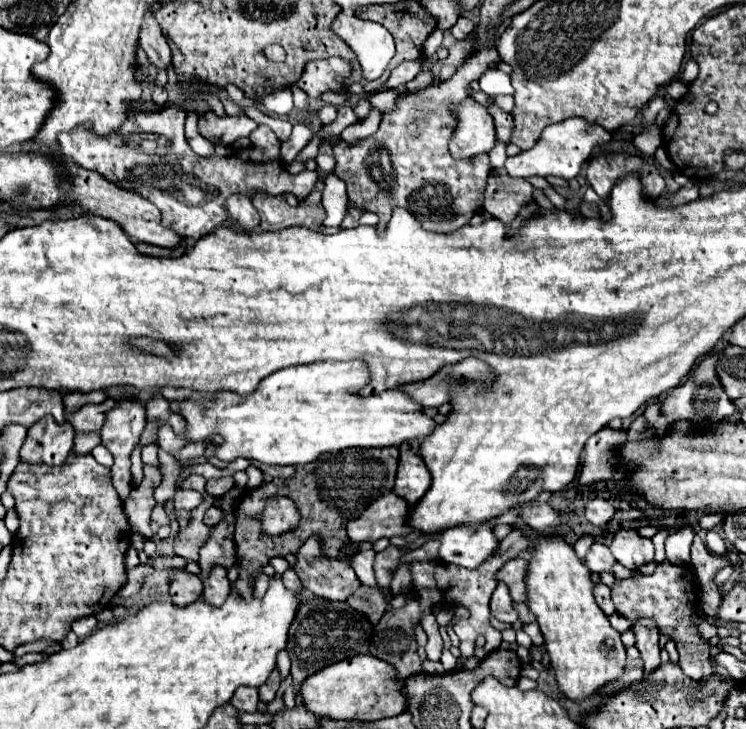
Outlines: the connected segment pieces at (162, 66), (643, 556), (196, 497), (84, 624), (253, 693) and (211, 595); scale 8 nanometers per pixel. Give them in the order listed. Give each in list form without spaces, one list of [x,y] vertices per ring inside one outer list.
[[[151,14],[145,18],[143,30],[141,30],[141,48],[145,50],[149,62],[157,68],[157,72],[171,68],[171,48],[167,46],[159,30],[159,24]]]
[[[619,530],[609,548],[617,562],[629,570],[639,570],[653,562],[653,542],[649,538],[641,538],[635,530]]]
[[[177,488],[175,492],[175,508],[177,510],[193,510],[203,502],[203,494],[195,492],[195,490],[181,490]]]
[[[91,616],[91,618],[79,618],[79,622],[75,622],[75,626],[71,628],[79,638],[85,638],[89,636],[93,630],[97,628],[97,618]]]
[[[239,686],[231,698],[231,704],[241,712],[255,712],[257,702],[259,702],[257,688],[249,688],[249,686]]]
[[[215,566],[215,570],[211,572],[211,576],[203,582],[205,590],[203,590],[203,598],[205,602],[211,606],[221,606],[227,596],[229,596],[229,580],[227,580],[227,570],[223,570],[221,566]]]

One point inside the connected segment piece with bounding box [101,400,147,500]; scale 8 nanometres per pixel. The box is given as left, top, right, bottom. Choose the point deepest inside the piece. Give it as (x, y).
(121, 432)

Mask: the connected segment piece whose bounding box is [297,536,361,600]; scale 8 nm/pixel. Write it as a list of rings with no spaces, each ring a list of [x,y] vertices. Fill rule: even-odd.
[[[309,538],[297,552],[297,576],[301,578],[303,586],[315,596],[347,600],[361,586],[359,578],[347,562],[327,560],[319,556],[319,552],[319,538]]]

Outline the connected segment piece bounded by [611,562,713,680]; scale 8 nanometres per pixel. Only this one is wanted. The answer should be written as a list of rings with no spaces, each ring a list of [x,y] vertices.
[[[661,562],[657,570],[649,576],[639,574],[627,580],[615,580],[615,586],[611,588],[611,598],[617,612],[625,616],[631,624],[635,624],[641,618],[655,620],[659,634],[667,634],[677,644],[679,666],[689,678],[701,680],[713,674],[713,666],[709,662],[709,640],[703,640],[697,626],[693,624],[695,602],[689,600],[685,588],[681,588],[681,566]]]

